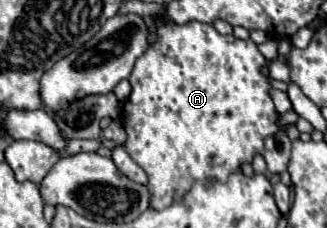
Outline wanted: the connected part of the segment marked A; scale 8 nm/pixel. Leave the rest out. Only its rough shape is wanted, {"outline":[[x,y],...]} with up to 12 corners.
{"outline":[[163,24],[123,104],[151,208],[279,130],[253,40]]}

